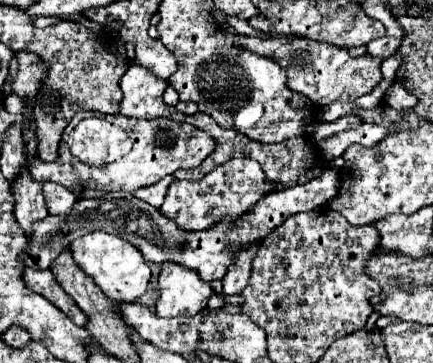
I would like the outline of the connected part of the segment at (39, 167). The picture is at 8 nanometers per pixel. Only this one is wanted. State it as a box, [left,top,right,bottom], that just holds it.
[29,112,215,200]

